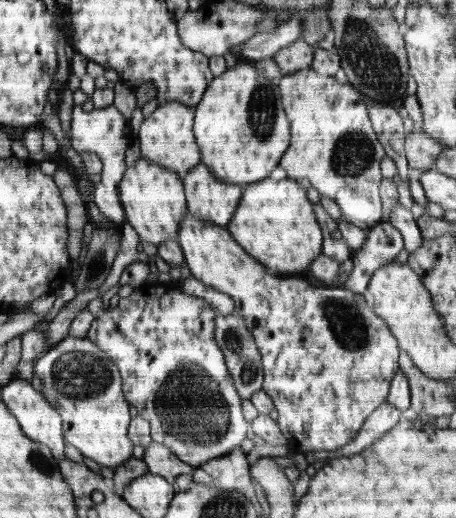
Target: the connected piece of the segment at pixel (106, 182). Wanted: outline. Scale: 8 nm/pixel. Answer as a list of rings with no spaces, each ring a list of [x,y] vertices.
[[[74,104],[71,118],[71,137],[69,139],[72,142],[73,149],[79,154],[83,152],[93,153],[99,157],[102,163],[101,182],[98,193],[94,196],[95,204],[106,220],[110,220],[113,225],[120,227],[126,218],[125,210],[123,210],[119,198],[118,185],[121,183],[127,168],[125,151],[134,139],[130,120],[127,120],[114,105],[85,112],[80,104]]]

